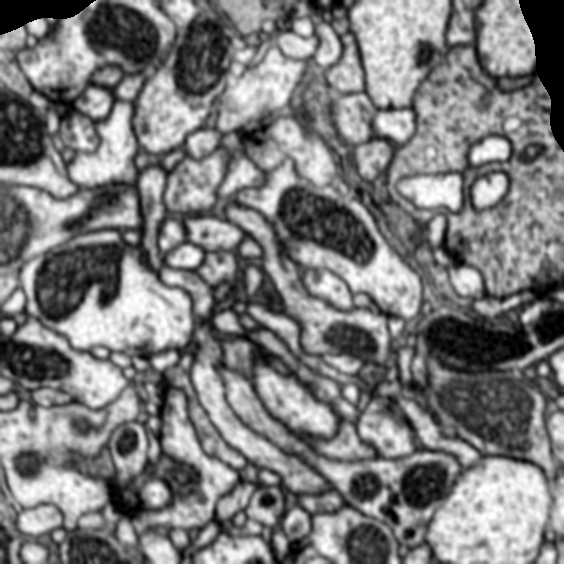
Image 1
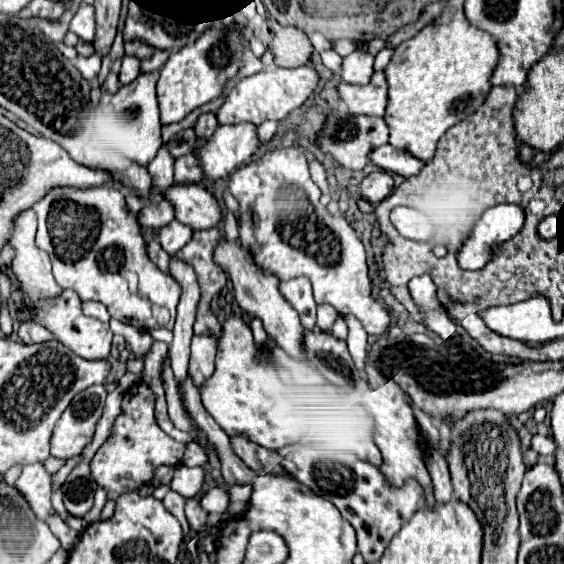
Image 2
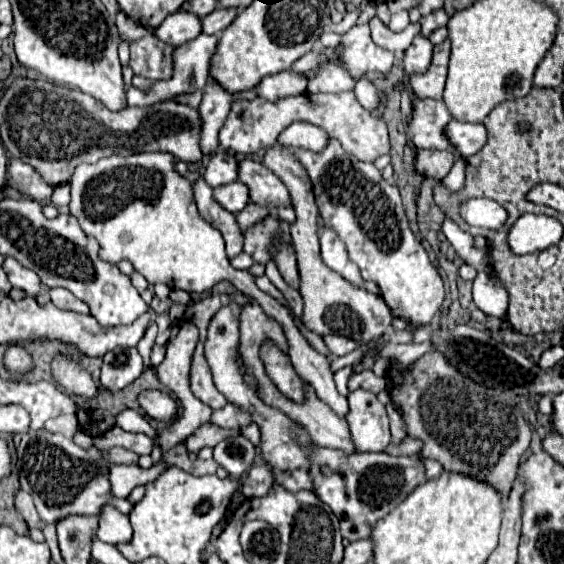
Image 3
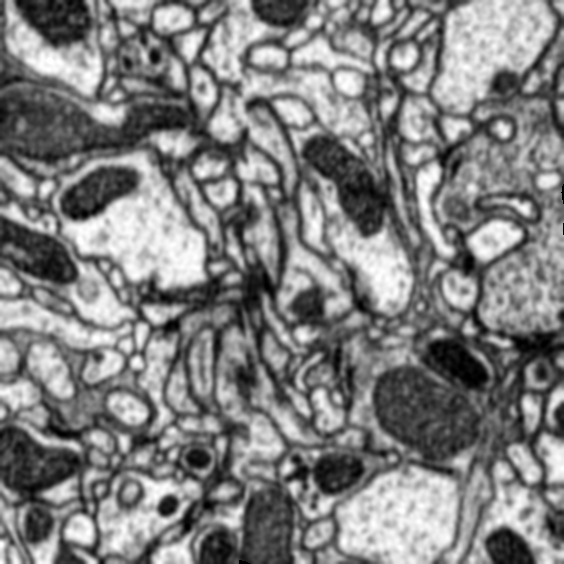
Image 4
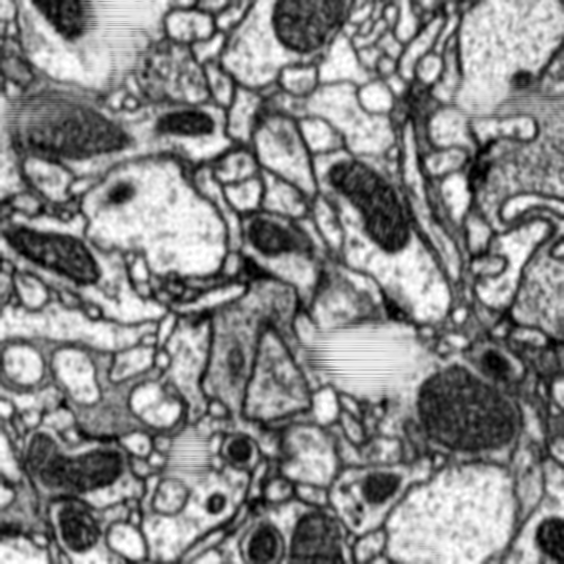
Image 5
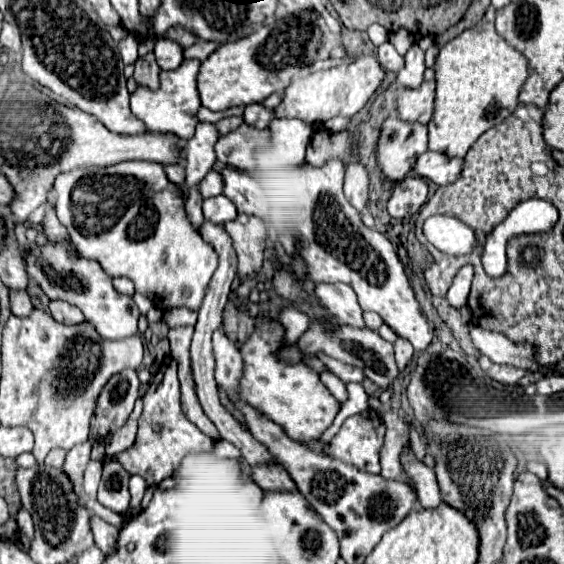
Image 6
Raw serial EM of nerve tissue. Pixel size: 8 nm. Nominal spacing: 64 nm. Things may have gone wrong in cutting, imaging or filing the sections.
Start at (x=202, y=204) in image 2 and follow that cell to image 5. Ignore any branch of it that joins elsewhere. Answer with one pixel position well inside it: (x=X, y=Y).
(x=283, y=198)

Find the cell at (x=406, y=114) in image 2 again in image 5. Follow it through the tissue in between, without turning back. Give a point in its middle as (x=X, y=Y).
(x=504, y=42)

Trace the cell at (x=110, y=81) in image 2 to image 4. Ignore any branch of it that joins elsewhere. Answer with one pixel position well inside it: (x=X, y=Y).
(x=143, y=55)

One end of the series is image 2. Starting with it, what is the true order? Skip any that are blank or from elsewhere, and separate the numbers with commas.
2, 6, 1, 3, 4, 5

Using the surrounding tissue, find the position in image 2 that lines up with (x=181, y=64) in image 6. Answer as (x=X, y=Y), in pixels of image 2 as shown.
(x=146, y=74)

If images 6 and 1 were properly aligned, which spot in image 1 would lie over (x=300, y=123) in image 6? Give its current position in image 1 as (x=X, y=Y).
(x=233, y=139)

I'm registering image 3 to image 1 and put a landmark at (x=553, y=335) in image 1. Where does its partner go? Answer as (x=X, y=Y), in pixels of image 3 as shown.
(x=563, y=378)

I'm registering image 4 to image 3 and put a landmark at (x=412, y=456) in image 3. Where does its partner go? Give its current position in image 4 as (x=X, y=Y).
(x=369, y=447)

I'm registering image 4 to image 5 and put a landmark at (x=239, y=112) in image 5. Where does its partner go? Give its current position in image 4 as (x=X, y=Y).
(x=223, y=107)

